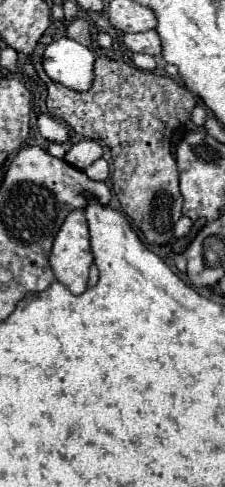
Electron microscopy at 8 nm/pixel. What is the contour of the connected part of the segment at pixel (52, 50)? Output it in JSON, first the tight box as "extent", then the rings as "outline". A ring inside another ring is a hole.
{"extent":[43,37,93,91],"outline":[[[63,37],[47,45],[43,53],[43,69],[55,81],[75,91],[85,91],[93,81],[93,51],[85,45]]]}

